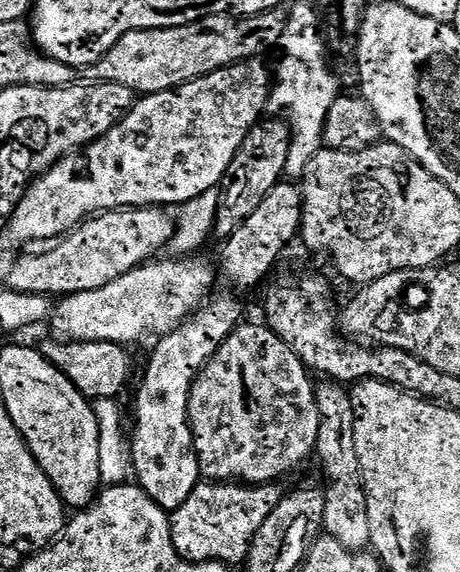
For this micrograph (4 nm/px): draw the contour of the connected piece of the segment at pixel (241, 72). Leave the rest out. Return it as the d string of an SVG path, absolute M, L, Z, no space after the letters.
M253 59L248 63L225 65L221 69L211 71L206 77L200 77L199 79L189 81L185 85L179 86L175 91L142 96L140 100L134 104L133 108L128 110L127 120L124 123L118 124L117 128L107 134L107 140L102 139L88 146L87 160L93 163L94 173L93 185L89 185L89 190L91 191L83 195L83 207L86 211L92 210L93 205L95 208L101 209L100 211L117 211L122 207L170 207L169 205L180 207L188 201L193 201L197 196L203 195L205 191L220 186L224 179L225 172L228 167L231 166L231 161L235 159L235 155L243 143L243 139L247 139L249 128L262 120L263 114L266 112L266 105L269 101L271 88L271 69L269 73L268 67L265 66L263 62L264 60L261 59Z

